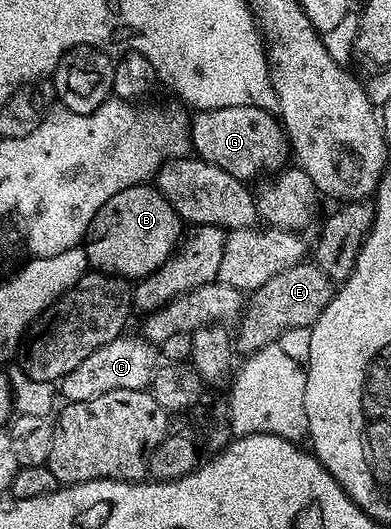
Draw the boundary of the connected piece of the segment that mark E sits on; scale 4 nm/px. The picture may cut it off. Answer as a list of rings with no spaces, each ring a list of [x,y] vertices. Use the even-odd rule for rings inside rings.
[[[302,262],[287,270],[277,272],[275,278],[267,278],[248,297],[235,330],[235,348],[238,353],[257,352],[265,344],[271,344],[292,328],[307,328],[323,314],[331,302],[335,281],[313,262]]]

